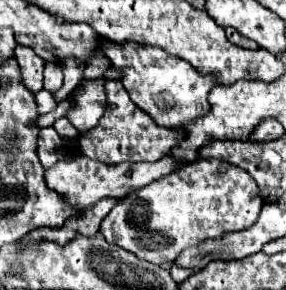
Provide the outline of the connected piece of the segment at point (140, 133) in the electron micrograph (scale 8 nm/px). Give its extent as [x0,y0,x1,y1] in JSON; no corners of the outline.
[78,79,186,165]

